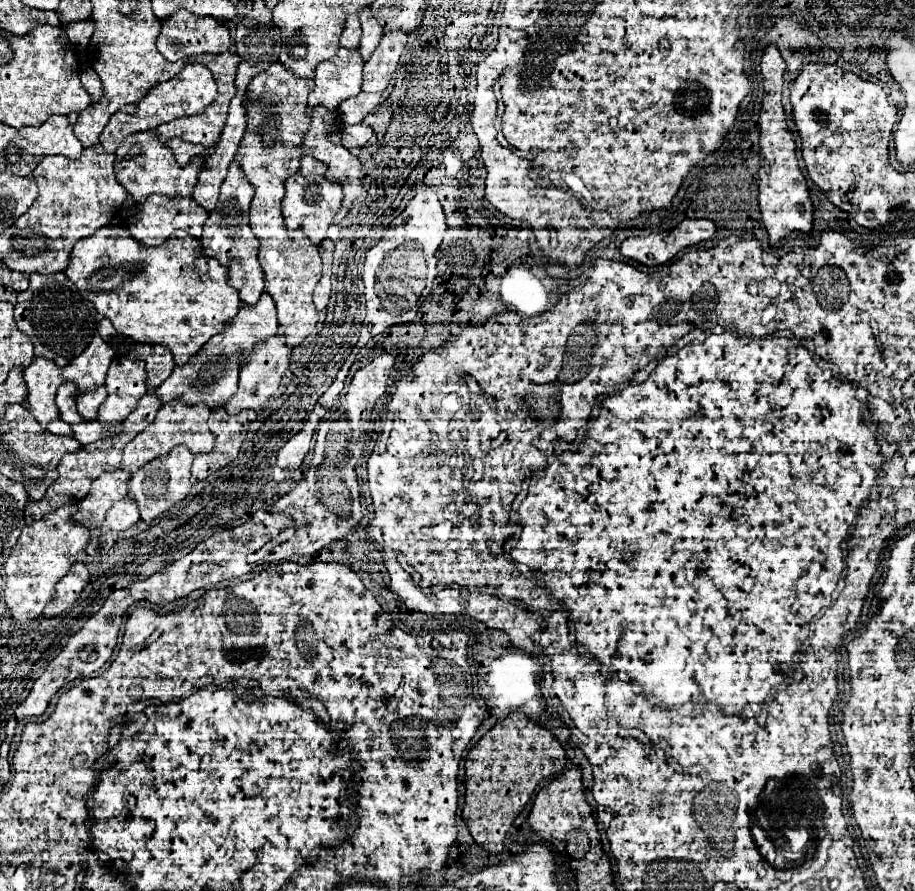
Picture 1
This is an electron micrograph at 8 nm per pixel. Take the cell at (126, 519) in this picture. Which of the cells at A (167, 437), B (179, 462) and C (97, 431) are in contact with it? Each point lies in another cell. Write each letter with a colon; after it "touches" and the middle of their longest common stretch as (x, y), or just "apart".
A: apart
B: touches (136, 506)
C: apart

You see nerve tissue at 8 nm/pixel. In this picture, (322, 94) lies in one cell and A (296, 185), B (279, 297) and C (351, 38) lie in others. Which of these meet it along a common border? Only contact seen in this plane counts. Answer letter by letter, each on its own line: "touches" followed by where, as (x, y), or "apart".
A: apart
B: touches (312, 92)
C: touches (348, 49)

